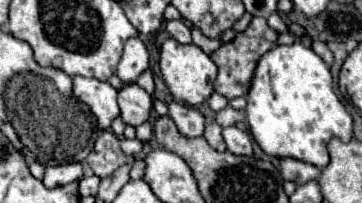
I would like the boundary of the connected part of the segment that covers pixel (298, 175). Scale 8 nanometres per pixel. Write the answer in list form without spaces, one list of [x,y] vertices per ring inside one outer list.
[[[282,159],[280,161],[280,173],[282,173],[284,179],[294,181],[296,185],[300,185],[300,183],[318,179],[320,169],[314,167],[314,165],[310,165],[310,163],[298,161],[298,159]]]

